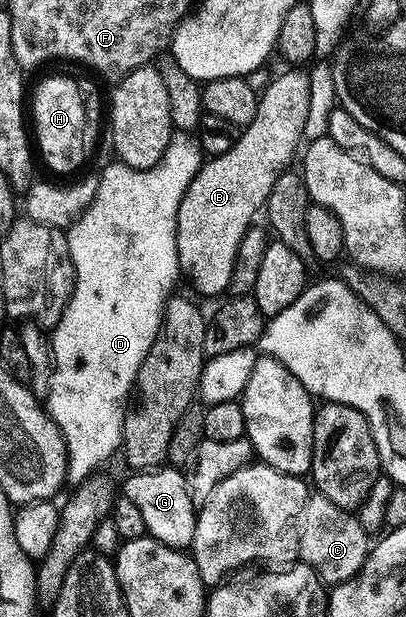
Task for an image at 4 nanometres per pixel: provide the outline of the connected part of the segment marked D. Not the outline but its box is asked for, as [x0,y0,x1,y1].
[44,132,203,484]

